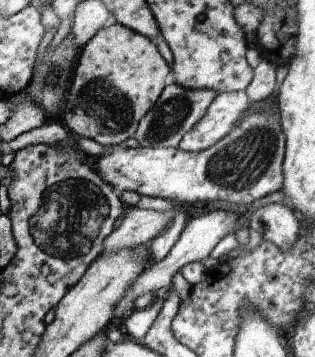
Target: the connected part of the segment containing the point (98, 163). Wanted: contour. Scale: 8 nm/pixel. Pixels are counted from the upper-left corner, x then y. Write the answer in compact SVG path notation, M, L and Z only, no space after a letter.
M272 112L245 113L243 119L233 127L229 135L225 135L219 143L214 143L205 151L186 152L177 148L160 147L125 147L111 145L101 157L91 158L91 164L105 183L112 185L117 191L135 191L139 195L163 197L179 201L182 207L193 203L251 203L283 187L283 160L286 152L286 137L281 120L273 117Z

